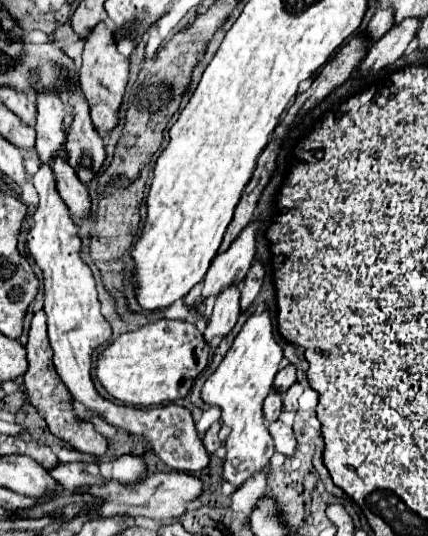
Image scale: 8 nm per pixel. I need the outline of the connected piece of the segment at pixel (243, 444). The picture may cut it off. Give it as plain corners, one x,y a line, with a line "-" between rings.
264,307
264,311
256,311
248,317
224,361
204,383
202,399
208,405
218,405
222,409
222,423
232,429
226,439
224,479
234,487
240,487
248,477
260,471
274,453
272,435
262,417
262,401
272,391
272,381
278,373
282,355
284,351
272,331
270,309

